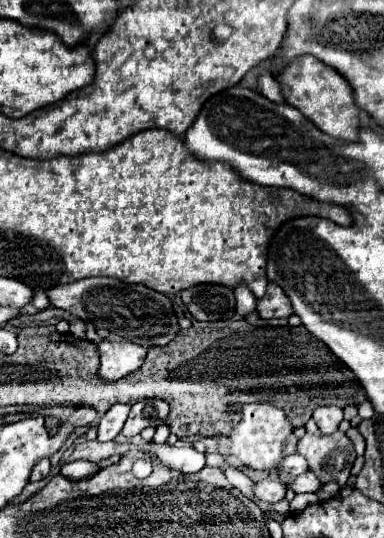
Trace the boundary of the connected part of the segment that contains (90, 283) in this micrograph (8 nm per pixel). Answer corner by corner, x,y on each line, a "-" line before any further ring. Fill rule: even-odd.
86,277
66,285
56,285
46,291
50,303
58,309
72,313
74,317
92,323
96,329
114,331
124,339
150,345
168,345
178,333
178,319
172,309
172,301
144,285
128,285
114,277

